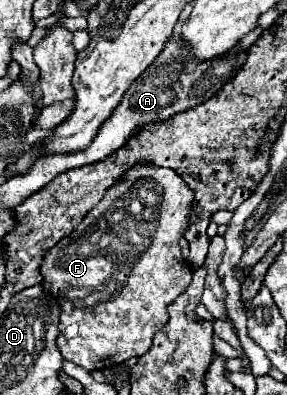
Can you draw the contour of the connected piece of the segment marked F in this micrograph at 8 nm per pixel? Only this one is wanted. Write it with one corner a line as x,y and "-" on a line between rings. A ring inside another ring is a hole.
137,162
117,180
103,198
85,214
81,224
51,250
41,262
43,290
53,296
61,308
57,348
65,360
85,370
107,370
133,356
143,356
157,330
167,324
167,306
189,286
193,270
181,256
179,240
191,224
193,190
171,168
-
123,216
133,216
135,226
145,226
145,244
135,244
123,224

